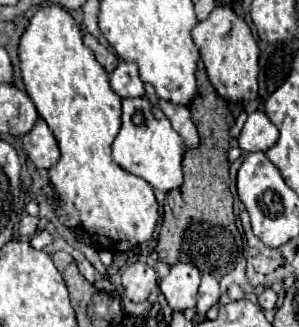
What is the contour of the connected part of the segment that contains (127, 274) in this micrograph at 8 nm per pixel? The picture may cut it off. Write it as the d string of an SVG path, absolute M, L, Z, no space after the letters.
M132 263L122 273L122 287L130 301L144 301L152 289L158 287L156 271L146 263Z

